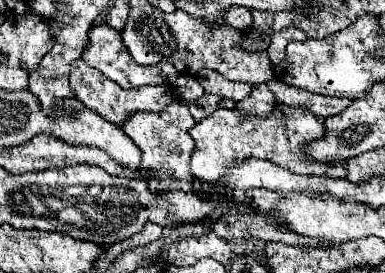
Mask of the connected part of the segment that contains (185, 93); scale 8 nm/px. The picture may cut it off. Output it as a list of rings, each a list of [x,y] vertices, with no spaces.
[[[180,75],[176,79],[176,83],[174,83],[174,89],[176,89],[178,97],[184,99],[186,103],[190,103],[190,101],[194,101],[194,99],[198,99],[198,97],[204,95],[202,85],[194,77],[190,77],[190,75]]]

